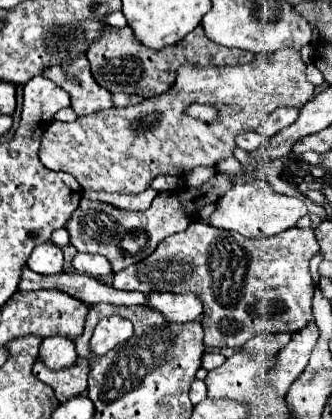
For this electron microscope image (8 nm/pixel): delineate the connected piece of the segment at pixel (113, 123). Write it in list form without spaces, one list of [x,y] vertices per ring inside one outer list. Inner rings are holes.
[[[282,49],[268,55],[264,61],[256,59],[252,63],[234,67],[200,67],[182,63],[174,79],[174,85],[162,95],[144,99],[142,103],[124,109],[112,107],[106,111],[98,111],[94,115],[78,117],[74,123],[52,121],[50,127],[46,127],[42,134],[39,158],[48,169],[66,171],[74,175],[82,189],[106,193],[140,193],[148,189],[152,179],[158,175],[184,177],[194,167],[216,167],[220,161],[234,157],[234,137],[238,133],[254,131],[262,123],[262,119],[266,119],[266,115],[278,107],[300,109],[312,97],[314,85],[306,79],[306,65],[296,49]],[[194,103],[214,107],[218,111],[216,121],[206,123],[202,119],[190,117],[188,107]]]

